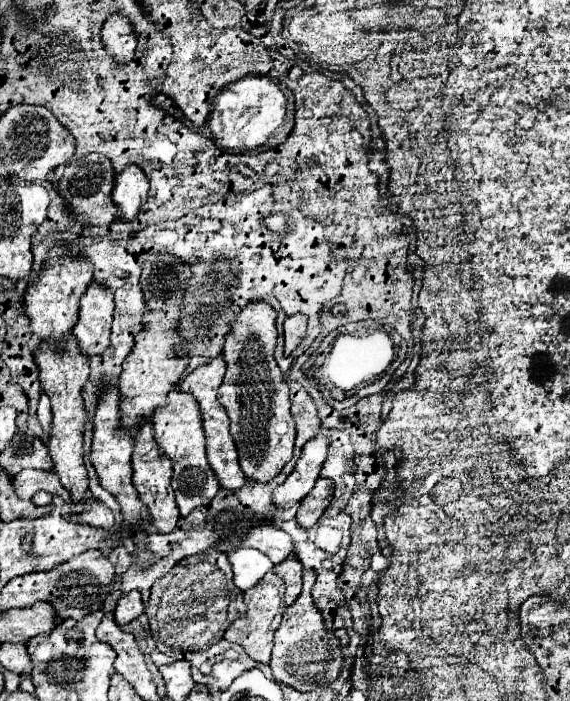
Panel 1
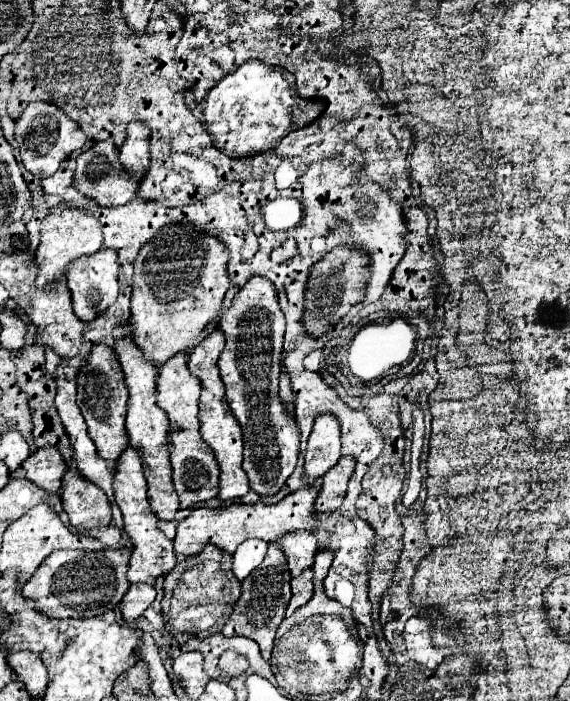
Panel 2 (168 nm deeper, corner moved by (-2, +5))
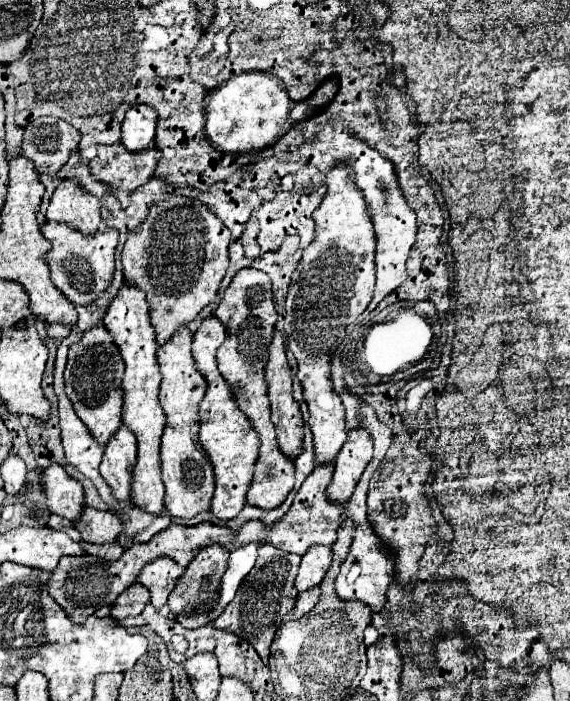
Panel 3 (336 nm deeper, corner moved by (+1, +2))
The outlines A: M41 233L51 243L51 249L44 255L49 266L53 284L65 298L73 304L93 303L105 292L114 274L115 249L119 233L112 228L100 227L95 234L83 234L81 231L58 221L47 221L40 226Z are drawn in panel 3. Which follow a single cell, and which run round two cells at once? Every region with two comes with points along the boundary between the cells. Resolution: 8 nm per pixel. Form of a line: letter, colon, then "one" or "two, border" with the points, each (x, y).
A: one

